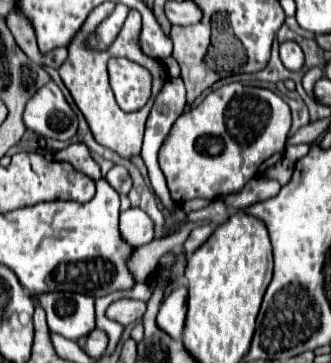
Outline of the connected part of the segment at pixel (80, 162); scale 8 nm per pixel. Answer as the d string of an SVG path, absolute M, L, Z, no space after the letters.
M73 143L73 145L57 151L57 153L55 153L55 159L61 159L61 161L71 163L77 171L81 171L81 173L85 173L85 175L91 175L95 181L101 179L99 165L91 159L89 149L87 149L83 143Z

